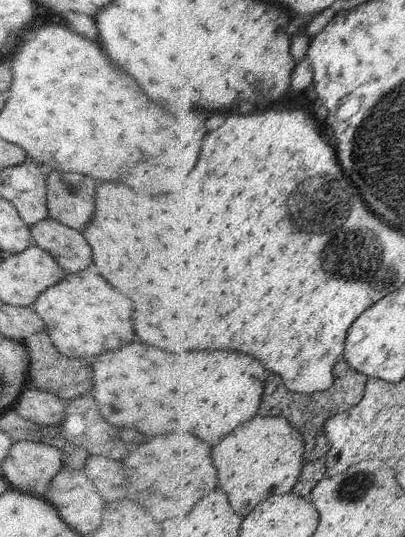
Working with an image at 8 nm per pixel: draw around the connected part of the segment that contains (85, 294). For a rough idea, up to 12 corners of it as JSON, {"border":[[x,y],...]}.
{"border":[[90,271],[31,305],[56,349],[96,357],[134,339],[132,301]]}

